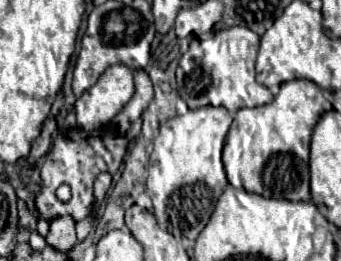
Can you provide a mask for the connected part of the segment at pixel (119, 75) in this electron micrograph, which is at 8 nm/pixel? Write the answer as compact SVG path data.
M126 65L108 67L96 85L74 103L76 125L84 131L94 131L110 123L110 119L122 111L134 95L134 75Z

